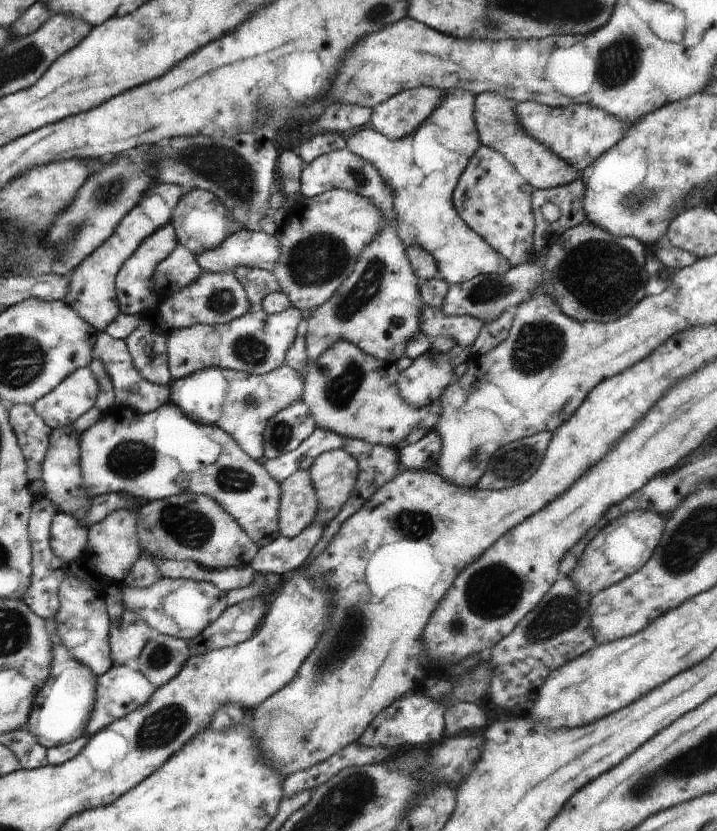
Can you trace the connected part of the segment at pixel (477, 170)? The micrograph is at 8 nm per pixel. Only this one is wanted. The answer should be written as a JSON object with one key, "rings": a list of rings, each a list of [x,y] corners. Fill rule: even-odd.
{"rings":[[[480,145],[462,171],[453,192],[453,205],[460,218],[481,236],[500,256],[506,257],[511,266],[532,262],[539,257],[533,247],[535,218],[531,207],[531,196],[535,191],[532,185],[506,160],[506,157],[493,148]]]}

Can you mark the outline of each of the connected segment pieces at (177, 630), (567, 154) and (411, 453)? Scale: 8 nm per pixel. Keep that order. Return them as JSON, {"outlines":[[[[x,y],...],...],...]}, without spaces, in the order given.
{"outlines":[[[[162,577],[158,582],[143,589],[121,584],[121,590],[125,610],[138,613],[154,630],[185,641],[197,637],[214,622],[223,613],[228,602],[224,592],[219,591],[213,584],[190,579],[170,580],[168,577]]],[[[524,101],[515,106],[515,120],[522,130],[533,136],[533,139],[552,149],[577,171],[584,170],[601,154],[610,150],[632,126],[628,121],[621,121],[617,116],[605,113],[596,107],[576,104],[564,107],[549,107],[534,101]]],[[[435,428],[429,430],[418,442],[404,443],[397,448],[399,462],[404,469],[433,470],[441,453],[441,444],[438,431]]]]}

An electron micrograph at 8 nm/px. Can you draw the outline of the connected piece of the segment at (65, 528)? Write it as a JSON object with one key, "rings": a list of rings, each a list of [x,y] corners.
{"rings":[[[57,512],[54,516],[54,520],[51,522],[50,530],[50,545],[51,549],[55,551],[58,558],[62,559],[64,565],[72,564],[72,562],[78,561],[83,555],[87,554],[86,545],[88,542],[86,526],[79,525],[73,516]]]}

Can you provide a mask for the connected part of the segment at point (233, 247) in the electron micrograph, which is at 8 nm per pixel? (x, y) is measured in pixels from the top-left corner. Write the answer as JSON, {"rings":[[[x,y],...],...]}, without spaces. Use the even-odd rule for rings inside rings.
{"rings":[[[235,230],[220,245],[196,256],[203,271],[235,272],[236,267],[271,271],[280,256],[280,243],[275,235],[262,230]]]}

